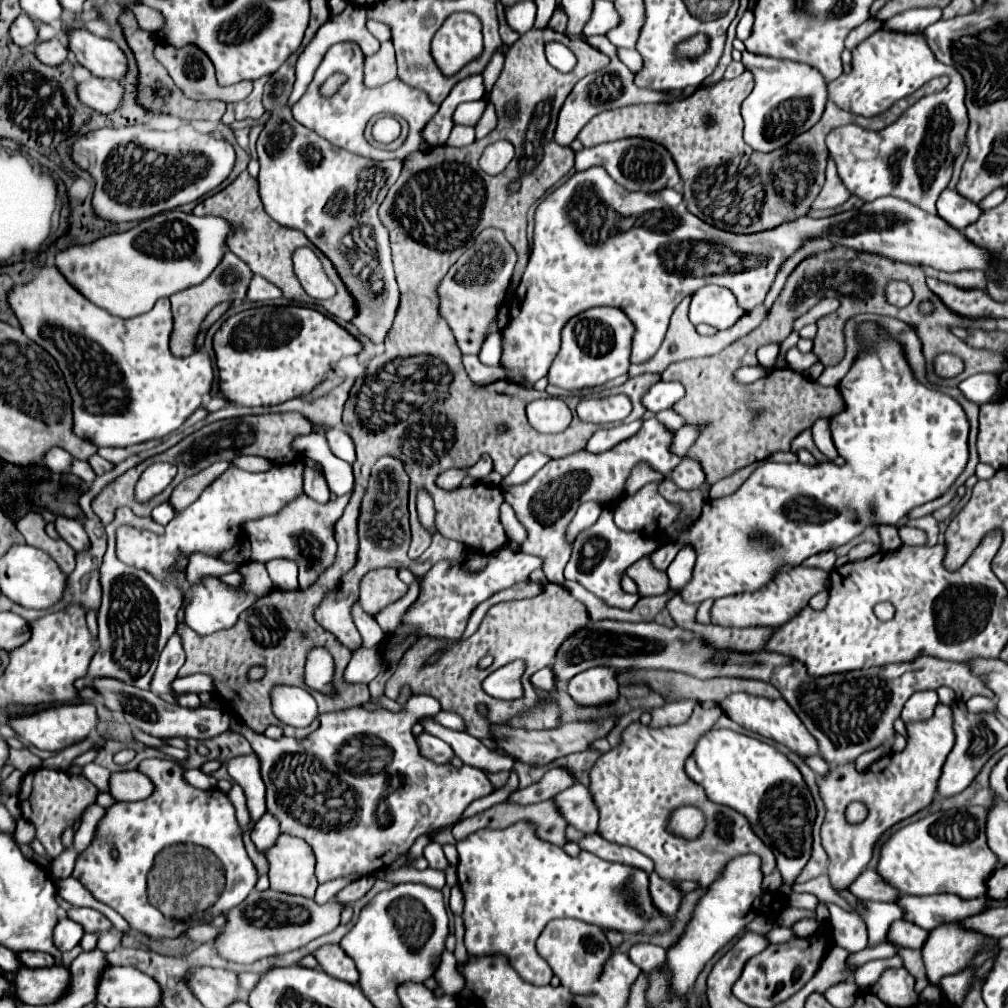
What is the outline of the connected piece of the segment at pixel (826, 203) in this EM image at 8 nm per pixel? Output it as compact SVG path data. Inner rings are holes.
M830 158L828 160L828 168L826 168L826 184L820 192L820 196L816 198L816 202L812 204L814 210L824 210L824 208L836 208L840 204L844 204L850 198L850 190L844 186L844 182L840 180L838 172L836 172L836 164Z

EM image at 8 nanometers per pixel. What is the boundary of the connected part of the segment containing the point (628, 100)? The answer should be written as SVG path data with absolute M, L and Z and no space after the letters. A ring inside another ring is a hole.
M592 36L586 40L590 46L598 48L600 52L604 54L610 54L610 64L600 70L600 72L594 72L586 78L582 78L574 90L568 94L566 98L566 104L562 106L560 110L560 116L558 116L558 126L556 126L556 132L554 132L554 140L560 144L560 146L570 146L570 142L578 136L578 132L600 112L604 110L614 110L614 108L622 108L622 106L630 106L630 104L672 104L676 100L682 100L686 98L686 94L680 94L680 96L670 96L670 94L664 94L664 92L652 92L652 90L642 90L642 88L636 88L634 86L634 74L628 66L624 66L616 56L614 56L614 46L610 42L606 42L604 36Z

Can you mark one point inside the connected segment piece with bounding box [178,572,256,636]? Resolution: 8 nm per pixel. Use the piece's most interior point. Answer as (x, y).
(216, 606)

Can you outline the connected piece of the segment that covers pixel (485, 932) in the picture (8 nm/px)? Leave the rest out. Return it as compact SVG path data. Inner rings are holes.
M518 822L504 830L478 830L470 834L466 840L456 844L460 868L458 880L464 892L464 926L466 926L466 950L468 954L482 956L482 954L504 954L510 958L510 964L520 974L522 980L544 986L550 984L552 970L536 952L536 940L542 928L558 918L578 918L588 924L596 924L602 928L612 928L620 932L662 932L670 926L668 918L662 916L650 900L649 875L641 869L606 862L590 852L580 852L576 858L570 858L560 846L548 844L534 836L534 826L526 822Z

